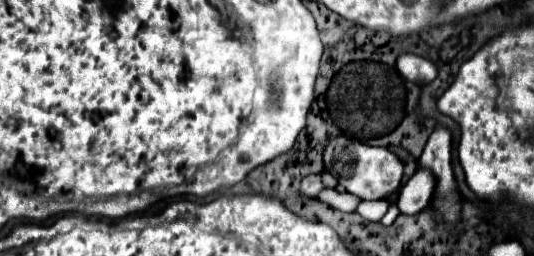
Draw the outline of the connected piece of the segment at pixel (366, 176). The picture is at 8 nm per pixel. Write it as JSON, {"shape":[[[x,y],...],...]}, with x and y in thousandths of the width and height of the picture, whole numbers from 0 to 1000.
{"shape":[[[627,535],[609,574],[609,660],[624,676],[635,715],[661,762],[684,785],[721,785],[751,730],[755,637],[751,621],[721,574],[691,574],[672,551],[657,551],[650,535]]]}

